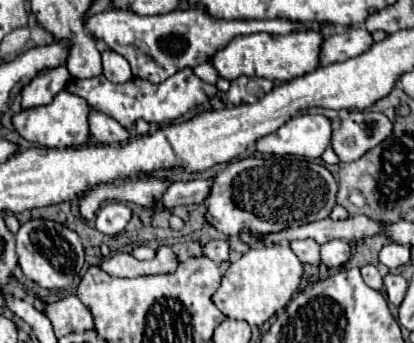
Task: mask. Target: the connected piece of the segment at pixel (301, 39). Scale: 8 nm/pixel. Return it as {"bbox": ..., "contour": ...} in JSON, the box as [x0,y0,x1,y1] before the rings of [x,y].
{"bbox":[211,31,323,81],"contour":[[[297,31],[291,35],[269,35],[269,33],[241,35],[241,37],[235,37],[223,49],[219,49],[211,57],[211,65],[215,67],[219,77],[229,79],[229,81],[241,75],[265,77],[269,81],[291,81],[319,67],[319,43],[321,41],[323,41],[321,31]]]}

